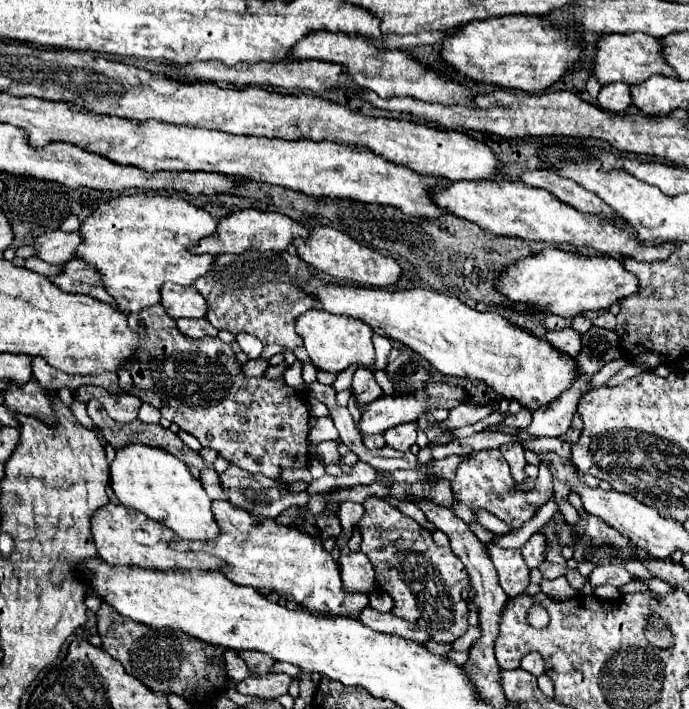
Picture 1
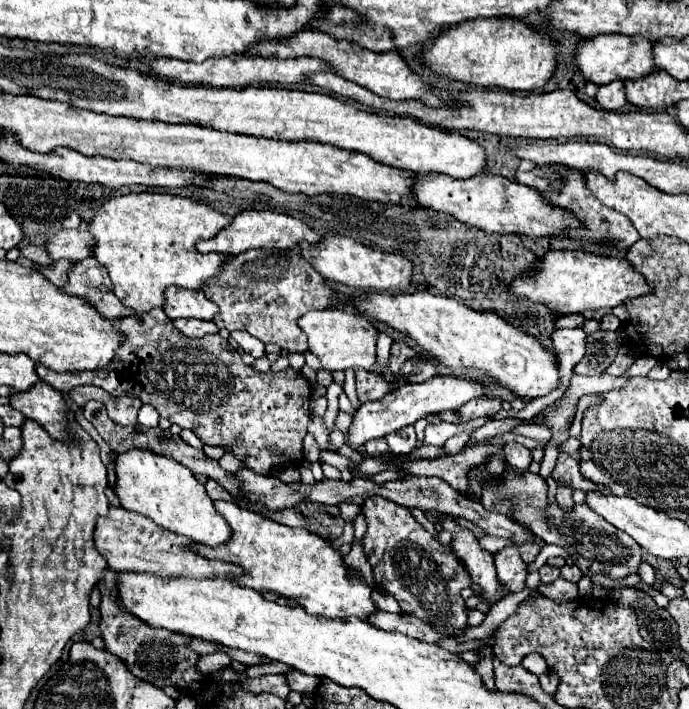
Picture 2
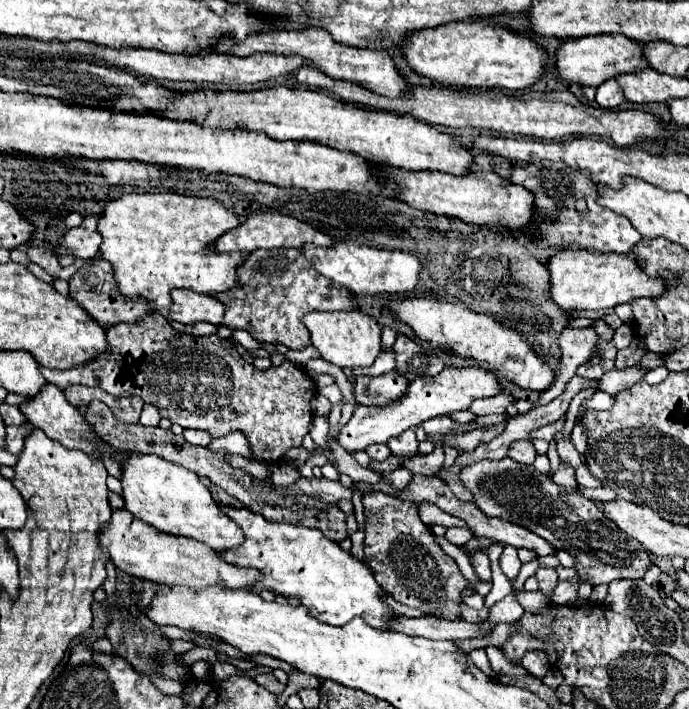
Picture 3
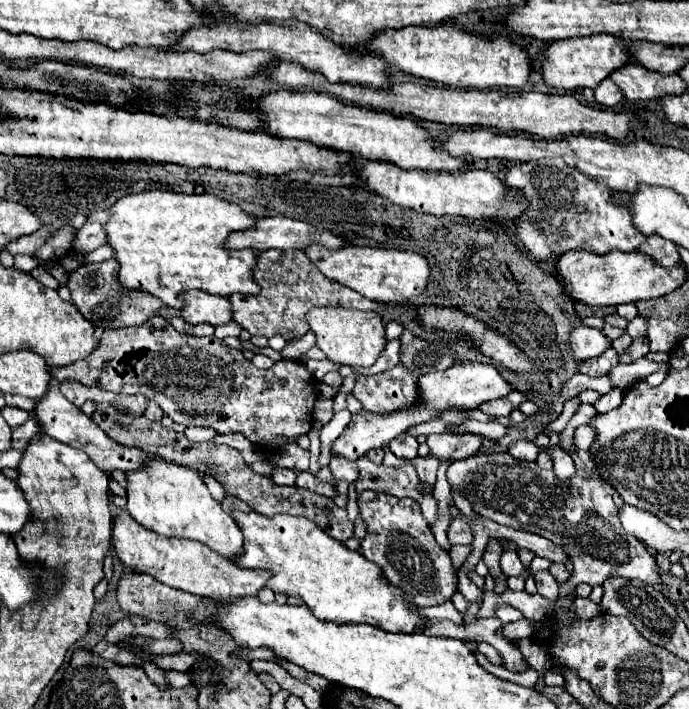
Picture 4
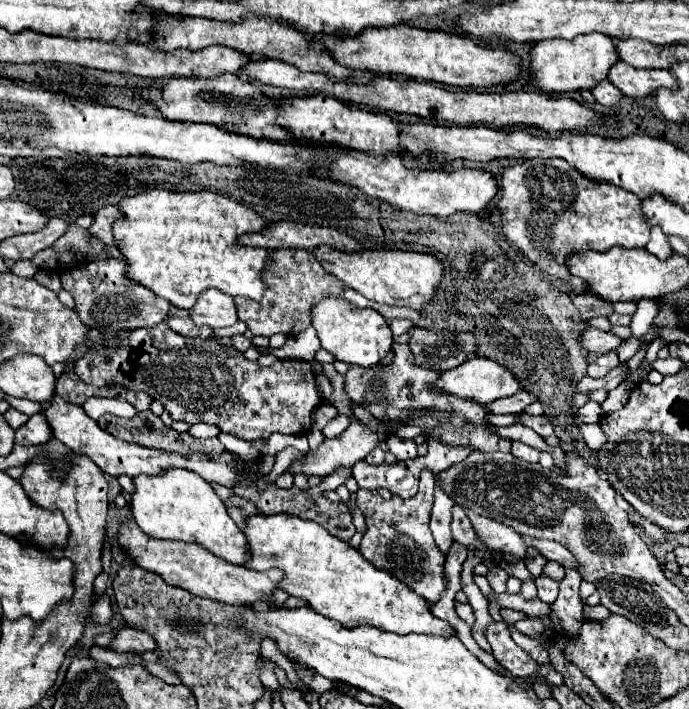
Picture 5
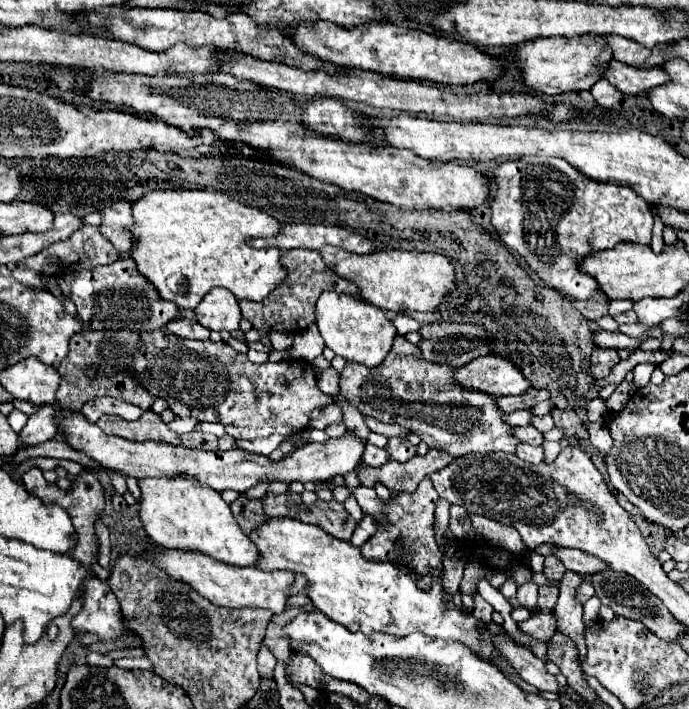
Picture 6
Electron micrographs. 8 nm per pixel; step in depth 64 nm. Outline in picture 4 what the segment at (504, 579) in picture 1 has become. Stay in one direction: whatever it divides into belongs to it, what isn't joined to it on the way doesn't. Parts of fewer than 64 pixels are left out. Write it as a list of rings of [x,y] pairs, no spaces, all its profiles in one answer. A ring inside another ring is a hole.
[[[506,550],[502,554],[502,560],[500,560],[500,566],[502,566],[502,572],[506,576],[522,576],[526,572],[526,566],[520,562],[518,554],[512,552],[512,550]]]

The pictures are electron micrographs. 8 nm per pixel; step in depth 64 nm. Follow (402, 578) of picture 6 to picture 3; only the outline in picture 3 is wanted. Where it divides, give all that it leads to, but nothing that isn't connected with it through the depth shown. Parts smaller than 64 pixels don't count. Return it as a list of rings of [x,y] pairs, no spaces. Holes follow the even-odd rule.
[[[222,506],[222,512],[226,512],[226,516],[230,516],[244,530],[246,542],[234,550],[222,552],[220,556],[236,566],[260,570],[264,578],[258,586],[254,586],[254,590],[264,588],[274,594],[298,598],[316,620],[334,626],[344,626],[358,616],[366,624],[372,624],[372,628],[390,630],[388,624],[398,618],[398,612],[386,604],[384,590],[376,584],[370,566],[352,556],[352,552],[342,550],[338,542],[322,536],[316,528],[290,522],[270,522],[262,514],[250,512],[248,508]],[[320,570],[334,570],[324,578],[324,584],[320,580]]]

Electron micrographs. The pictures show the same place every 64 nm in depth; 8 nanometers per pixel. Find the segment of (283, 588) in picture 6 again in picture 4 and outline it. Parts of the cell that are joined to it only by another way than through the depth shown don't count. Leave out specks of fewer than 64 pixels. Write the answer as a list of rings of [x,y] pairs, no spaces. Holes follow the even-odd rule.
[[[126,512],[118,514],[114,522],[116,524],[112,530],[112,542],[118,558],[134,572],[150,574],[166,586],[222,602],[236,602],[244,596],[258,596],[260,588],[264,588],[266,582],[272,578],[272,572],[240,568],[232,560],[222,558],[220,554],[212,552],[206,544],[200,544],[196,540],[156,536],[156,532],[140,528],[136,520],[132,520],[132,516]]]

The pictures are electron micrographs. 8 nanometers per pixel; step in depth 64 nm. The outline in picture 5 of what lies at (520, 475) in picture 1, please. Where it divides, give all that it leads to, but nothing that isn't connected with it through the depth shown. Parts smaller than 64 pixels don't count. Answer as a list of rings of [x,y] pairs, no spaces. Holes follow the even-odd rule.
[[[522,442],[512,444],[512,454],[520,460],[526,460],[526,462],[538,462],[540,460],[540,450],[536,450],[532,446],[526,446]]]

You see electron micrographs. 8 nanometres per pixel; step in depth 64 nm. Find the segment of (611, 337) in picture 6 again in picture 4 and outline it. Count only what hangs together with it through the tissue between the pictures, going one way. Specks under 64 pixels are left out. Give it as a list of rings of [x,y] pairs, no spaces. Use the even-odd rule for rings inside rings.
[[[578,326],[576,332],[572,332],[572,350],[576,354],[576,358],[586,360],[586,358],[596,358],[600,354],[604,354],[610,346],[612,340],[608,340],[600,330],[596,328],[586,328],[586,326]]]

